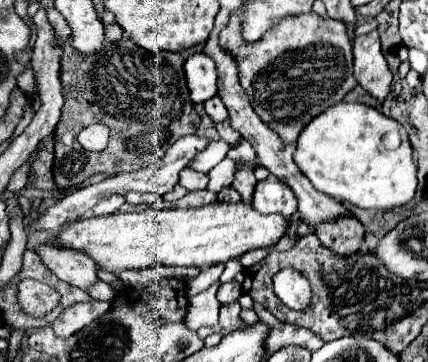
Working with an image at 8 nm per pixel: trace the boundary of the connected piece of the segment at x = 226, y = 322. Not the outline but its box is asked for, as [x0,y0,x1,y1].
[198,301,248,339]

